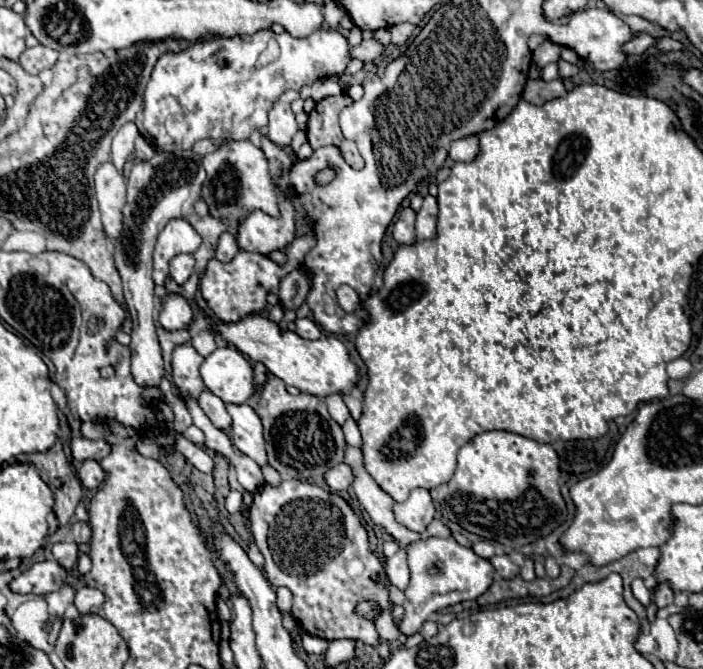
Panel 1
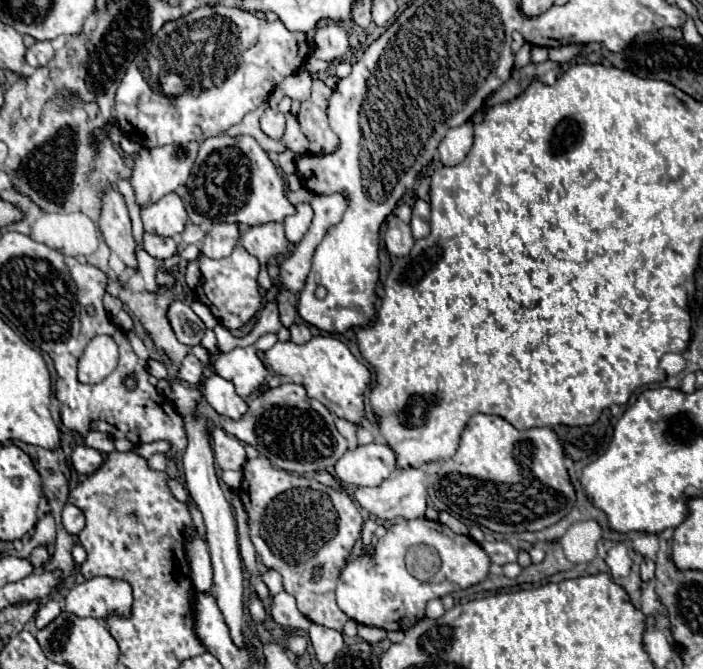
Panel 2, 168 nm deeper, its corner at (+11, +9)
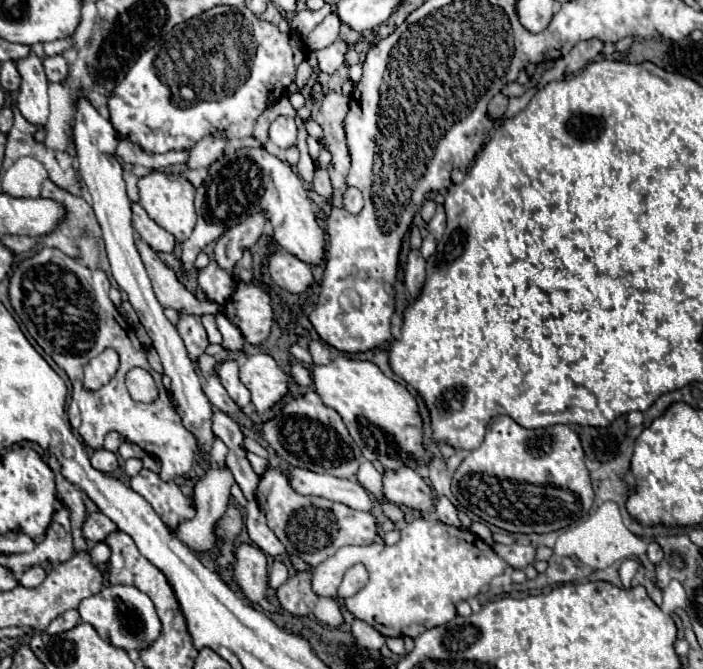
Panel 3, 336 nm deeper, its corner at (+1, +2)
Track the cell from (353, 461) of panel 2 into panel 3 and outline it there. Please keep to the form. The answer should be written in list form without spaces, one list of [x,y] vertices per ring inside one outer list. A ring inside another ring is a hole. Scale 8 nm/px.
[[[402,467],[402,471],[396,473],[386,471],[384,493],[384,497],[396,505],[406,505],[422,513],[430,513],[434,509],[430,485],[426,485],[426,481],[410,467]]]

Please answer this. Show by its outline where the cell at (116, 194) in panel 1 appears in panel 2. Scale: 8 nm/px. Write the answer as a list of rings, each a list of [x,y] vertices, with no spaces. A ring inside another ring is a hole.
[[[106,188],[102,194],[102,210],[100,210],[98,228],[104,236],[106,246],[112,252],[116,252],[126,266],[136,268],[138,264],[136,264],[136,252],[134,252],[134,238],[132,238],[128,208],[124,202],[124,196],[114,188]]]

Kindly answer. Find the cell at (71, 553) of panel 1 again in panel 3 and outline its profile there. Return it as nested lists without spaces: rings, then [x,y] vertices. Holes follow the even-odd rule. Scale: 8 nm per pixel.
[[[30,567],[28,571],[24,571],[24,575],[20,577],[18,583],[22,587],[38,587],[44,581],[44,577],[46,577],[46,573],[42,567]]]

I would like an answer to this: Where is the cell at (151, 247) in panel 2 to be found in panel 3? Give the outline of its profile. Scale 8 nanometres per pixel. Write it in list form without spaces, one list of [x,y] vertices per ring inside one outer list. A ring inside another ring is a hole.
[[[132,203],[132,227],[152,249],[172,253],[174,237],[168,231],[164,231],[160,225],[156,225],[140,203]]]

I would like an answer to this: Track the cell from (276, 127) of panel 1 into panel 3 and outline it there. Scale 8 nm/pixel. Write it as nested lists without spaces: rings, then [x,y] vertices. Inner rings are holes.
[[[278,117],[270,125],[270,141],[276,143],[280,149],[288,149],[296,145],[296,123],[290,117]]]

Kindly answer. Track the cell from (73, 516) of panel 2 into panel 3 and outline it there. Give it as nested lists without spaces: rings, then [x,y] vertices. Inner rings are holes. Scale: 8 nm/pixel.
[[[96,511],[96,513],[90,513],[86,517],[86,523],[84,523],[82,531],[84,531],[84,537],[90,539],[90,541],[104,541],[110,533],[118,531],[118,527],[104,513]]]

